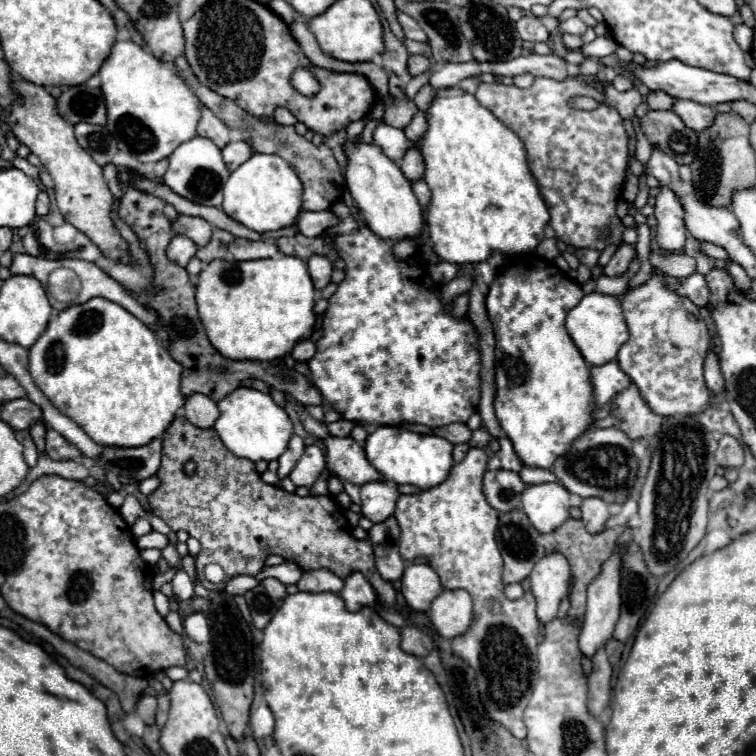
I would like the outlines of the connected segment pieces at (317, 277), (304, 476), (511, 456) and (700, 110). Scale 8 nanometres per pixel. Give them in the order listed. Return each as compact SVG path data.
M314 254L314 256L308 258L308 272L312 276L312 282L314 282L316 290L322 290L326 284L330 284L332 268L334 268L334 262L328 260L326 256Z
M306 446L304 456L296 464L296 468L290 472L290 480L294 482L294 486L310 488L320 478L324 468L326 468L326 460L324 460L322 448L320 446Z
M508 438L500 440L500 450L492 456L487 463L488 470L512 470L518 472L522 468L522 462L518 460L516 452L512 450L512 444Z
M674 100L672 110L694 132L702 132L704 128L708 128L714 122L714 116L716 116L712 106L706 106L706 104L694 102L694 100Z

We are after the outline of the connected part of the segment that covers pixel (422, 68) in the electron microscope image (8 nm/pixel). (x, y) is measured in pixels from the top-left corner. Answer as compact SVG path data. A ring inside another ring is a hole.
M410 56L408 60L408 72L410 76L418 76L430 68L430 60L424 56Z

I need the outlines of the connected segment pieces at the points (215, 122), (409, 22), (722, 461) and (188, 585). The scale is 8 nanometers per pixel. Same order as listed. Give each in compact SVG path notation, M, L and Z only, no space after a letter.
M202 106L202 120L198 124L198 134L214 140L218 148L224 148L230 142L230 128L222 120L218 120L214 112L208 110L206 106Z
M398 12L398 20L402 24L402 30L406 34L406 38L410 40L416 40L416 42L428 42L428 36L424 36L422 28L416 24L416 20L412 20L408 14L402 14Z
M722 436L718 440L718 450L716 450L716 462L720 466L734 466L740 468L744 464L744 448L742 444L732 438L732 436Z
M176 570L174 578L172 578L172 592L176 598L180 600L190 600L194 596L194 582L188 578L188 574L184 570Z

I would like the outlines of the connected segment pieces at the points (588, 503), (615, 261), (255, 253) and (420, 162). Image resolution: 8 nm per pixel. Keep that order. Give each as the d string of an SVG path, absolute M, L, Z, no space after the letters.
M586 498L582 500L582 522L590 534L600 534L604 530L606 520L610 518L608 504L600 498Z
M620 244L616 254L612 256L612 260L606 264L604 274L606 276L620 276L626 272L630 260L636 256L636 246L634 244Z
M234 238L228 250L236 260L260 260L260 258L274 258L280 254L276 242L264 242L264 240L252 242L246 238Z
M412 146L402 158L402 172L410 182L424 178L424 158L418 146Z

